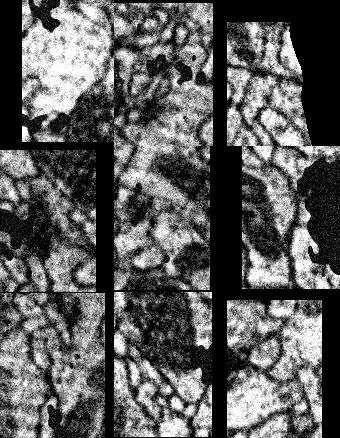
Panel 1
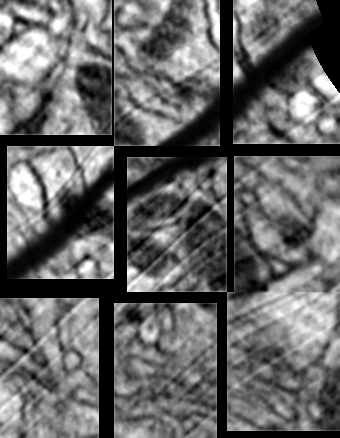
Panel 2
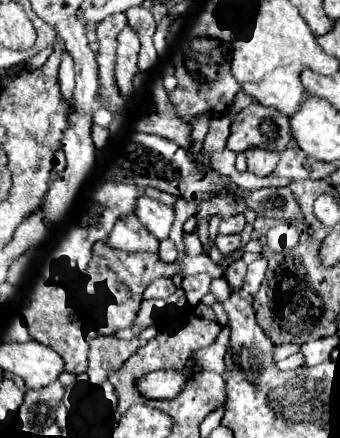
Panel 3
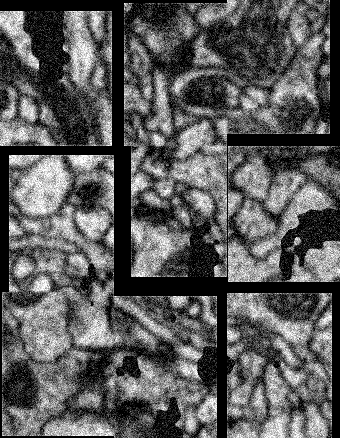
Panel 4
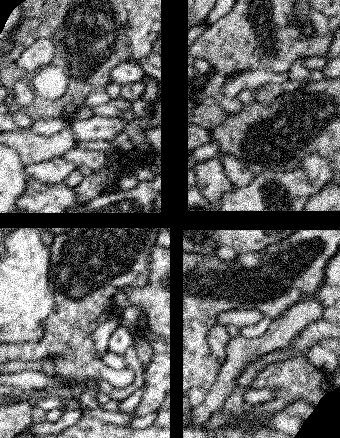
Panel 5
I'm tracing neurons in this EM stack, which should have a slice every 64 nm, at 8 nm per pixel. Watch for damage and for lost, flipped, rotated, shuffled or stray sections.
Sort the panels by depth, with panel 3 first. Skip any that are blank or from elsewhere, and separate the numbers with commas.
3, 4, 2, 5, 1

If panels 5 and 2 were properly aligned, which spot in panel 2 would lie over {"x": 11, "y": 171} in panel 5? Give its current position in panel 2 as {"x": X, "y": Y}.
{"x": 323, "y": 231}

